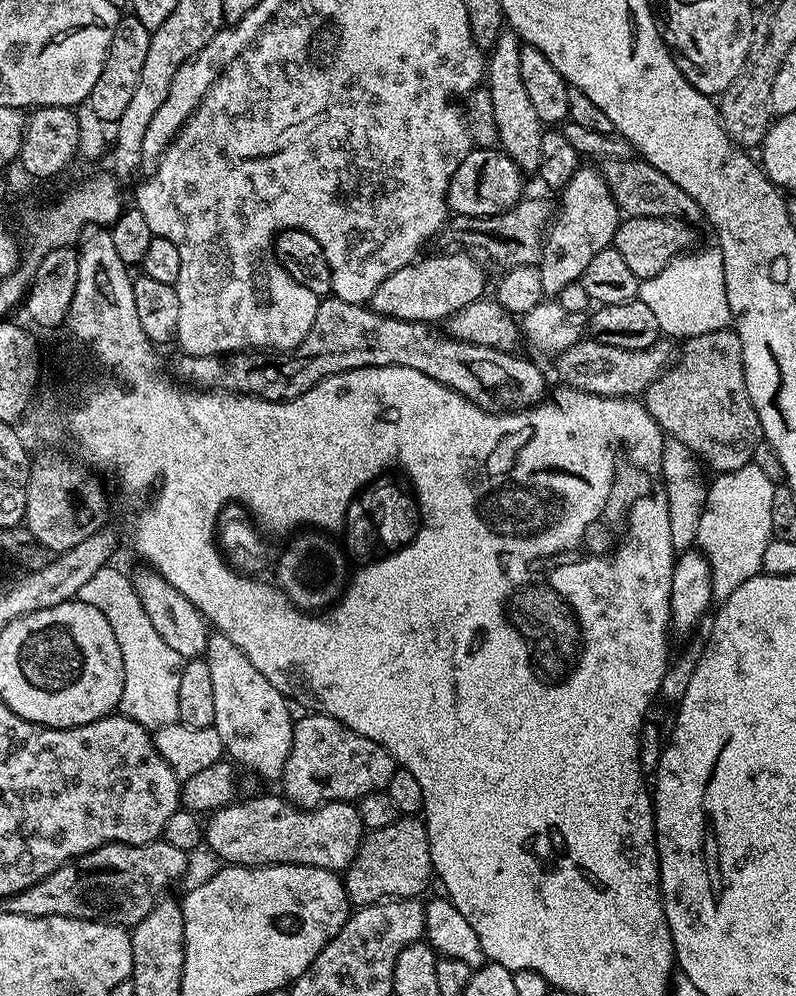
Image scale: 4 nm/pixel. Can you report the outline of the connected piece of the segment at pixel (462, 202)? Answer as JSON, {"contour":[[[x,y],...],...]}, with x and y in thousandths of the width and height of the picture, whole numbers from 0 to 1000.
{"contour":[[[594,148],[580,159],[575,171],[565,179],[563,211],[573,217],[624,217],[641,211],[660,196],[660,174],[627,148]]]}

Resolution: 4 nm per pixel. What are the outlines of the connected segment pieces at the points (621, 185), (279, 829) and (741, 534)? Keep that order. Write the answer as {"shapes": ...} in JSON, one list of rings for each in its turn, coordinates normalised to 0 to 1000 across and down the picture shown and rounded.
{"shapes":[[[[808,159],[793,161],[758,162],[756,172],[761,187],[769,193],[771,203],[779,208],[785,218],[805,217],[807,219],[837,219],[838,221],[857,221],[866,226],[881,224],[882,214],[877,203],[857,191],[857,187],[847,187],[832,171],[817,167]]],[[[356,798],[303,802],[260,820],[254,843],[286,869],[337,871],[342,867],[373,867],[408,871],[423,878],[442,868],[460,832],[451,812],[436,803],[403,807],[401,811],[374,811]]],[[[946,464],[925,473],[903,475],[897,480],[899,482],[894,482],[889,488],[874,546],[878,553],[887,558],[893,570],[894,596],[901,603],[911,602],[917,596],[922,596],[933,584],[956,575],[962,554],[972,540],[967,529],[969,505],[975,486],[952,466]]]]}

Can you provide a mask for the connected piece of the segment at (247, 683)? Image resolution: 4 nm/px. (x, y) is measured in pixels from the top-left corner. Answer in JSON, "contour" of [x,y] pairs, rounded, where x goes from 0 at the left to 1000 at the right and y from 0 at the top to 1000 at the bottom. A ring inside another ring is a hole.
{"contour":[[[268,634],[261,640],[261,648],[255,662],[264,669],[264,681],[269,692],[269,725],[279,741],[283,756],[303,772],[313,771],[332,783],[351,784],[357,778],[359,761],[364,761],[367,729],[369,718],[362,712],[363,704],[289,645],[278,635]],[[307,770],[307,771],[305,771]]]}

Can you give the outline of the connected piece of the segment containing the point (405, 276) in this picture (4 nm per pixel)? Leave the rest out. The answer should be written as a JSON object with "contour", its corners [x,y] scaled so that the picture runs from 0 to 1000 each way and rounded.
{"contour":[[[568,252],[573,253],[553,253],[549,257],[533,255],[516,265],[505,267],[505,271],[495,271],[495,275],[490,275],[490,279],[485,279],[485,283],[470,291],[465,307],[481,317],[546,326],[562,322],[575,311],[604,300],[609,296],[604,262],[587,252]]]}

